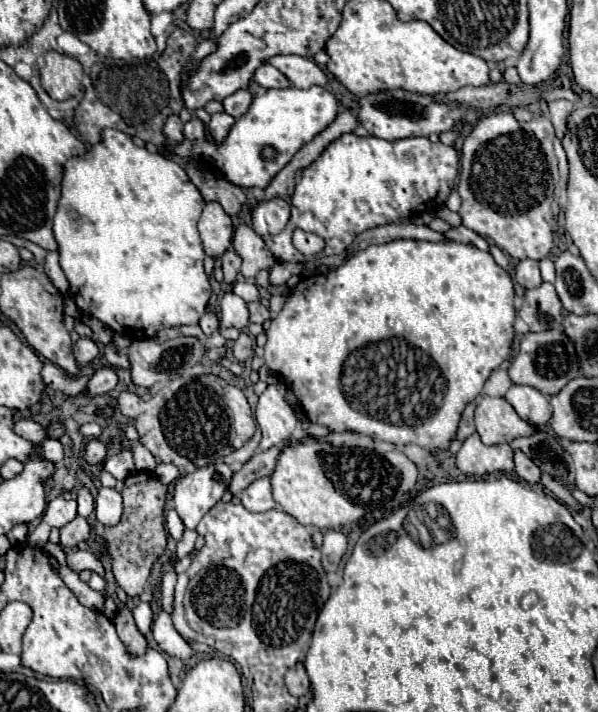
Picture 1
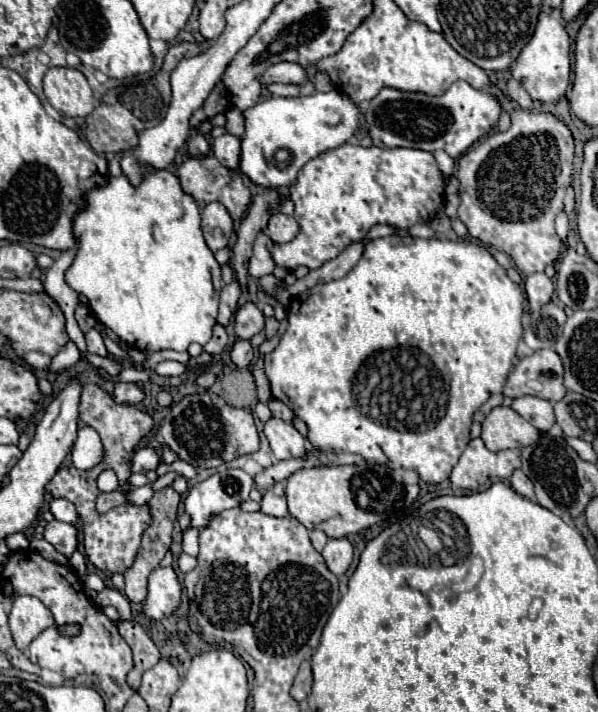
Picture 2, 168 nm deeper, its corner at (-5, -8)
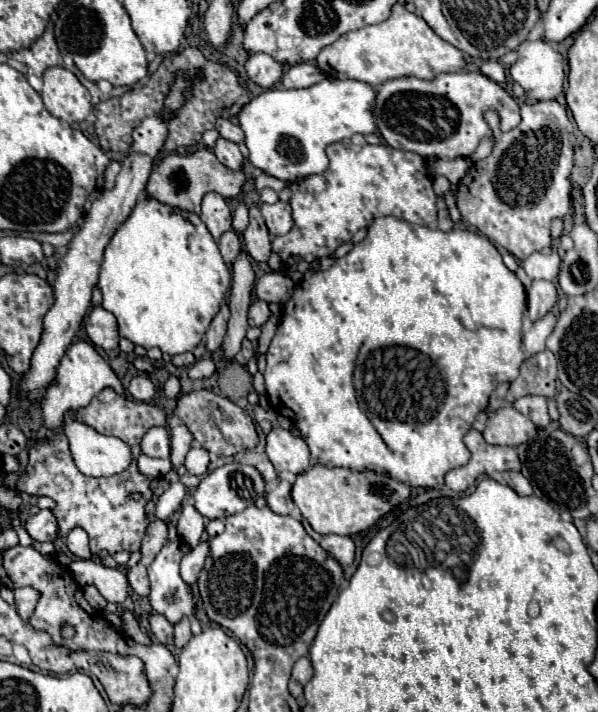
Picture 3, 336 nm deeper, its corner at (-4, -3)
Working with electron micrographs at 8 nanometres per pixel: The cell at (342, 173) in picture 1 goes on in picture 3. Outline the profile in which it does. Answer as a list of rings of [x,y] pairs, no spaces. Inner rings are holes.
[[[336,142],[326,148],[326,154],[330,158],[330,166],[326,174],[312,174],[300,182],[292,182],[292,220],[294,226],[288,234],[276,236],[272,240],[272,250],[282,258],[284,264],[292,258],[312,262],[314,258],[330,256],[340,244],[348,242],[360,228],[366,228],[376,216],[396,216],[412,224],[422,224],[432,228],[432,208],[434,208],[434,228],[436,228],[436,194],[432,190],[432,178],[428,176],[426,162],[422,156],[416,156],[414,152],[394,150],[390,146],[378,144],[378,146],[354,146],[350,142]]]

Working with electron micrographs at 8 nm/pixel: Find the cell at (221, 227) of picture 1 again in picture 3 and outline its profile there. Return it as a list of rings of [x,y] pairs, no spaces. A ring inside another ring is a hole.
[[[208,192],[202,198],[202,222],[208,226],[214,240],[220,240],[220,236],[232,228],[232,214],[226,204],[226,200],[218,192]]]

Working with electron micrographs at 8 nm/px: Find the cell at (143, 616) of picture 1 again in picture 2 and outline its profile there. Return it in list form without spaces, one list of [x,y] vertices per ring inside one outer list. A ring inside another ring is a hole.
[[[157,567],[149,577],[149,595],[143,603],[143,613],[149,619],[171,615],[181,601],[181,585],[173,567]]]

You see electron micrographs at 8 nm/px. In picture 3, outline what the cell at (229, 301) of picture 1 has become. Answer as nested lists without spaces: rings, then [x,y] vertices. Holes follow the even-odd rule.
[[[254,300],[250,304],[250,312],[248,312],[248,324],[250,326],[262,326],[270,316],[270,308],[268,302],[264,300]]]

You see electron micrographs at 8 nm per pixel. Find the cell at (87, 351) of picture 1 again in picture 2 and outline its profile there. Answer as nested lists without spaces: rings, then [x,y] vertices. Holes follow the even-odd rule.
[[[91,329],[91,331],[85,335],[85,339],[87,339],[87,351],[89,351],[89,353],[99,355],[99,357],[107,357],[107,349],[105,349],[105,345],[103,345],[103,337],[99,335],[97,329]]]

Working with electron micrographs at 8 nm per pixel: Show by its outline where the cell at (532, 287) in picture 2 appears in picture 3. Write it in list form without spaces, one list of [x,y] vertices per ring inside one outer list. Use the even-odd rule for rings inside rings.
[[[534,280],[528,288],[528,318],[532,322],[540,320],[546,312],[550,312],[556,306],[558,294],[556,286],[548,280]]]

